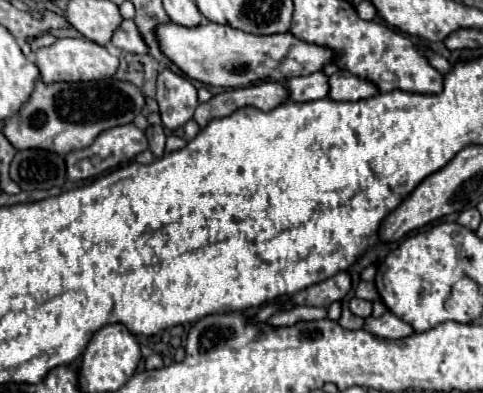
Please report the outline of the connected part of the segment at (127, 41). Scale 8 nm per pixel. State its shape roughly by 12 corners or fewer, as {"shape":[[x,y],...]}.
{"shape":[[123,21],[119,41],[113,45],[129,53],[149,53],[139,27],[133,21]]}

